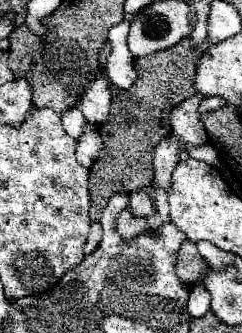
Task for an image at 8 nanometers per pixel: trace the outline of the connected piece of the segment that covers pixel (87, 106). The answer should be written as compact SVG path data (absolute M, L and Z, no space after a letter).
M100 74L94 84L86 90L84 98L80 100L80 110L90 124L102 124L110 110L110 90L108 90L108 76Z

